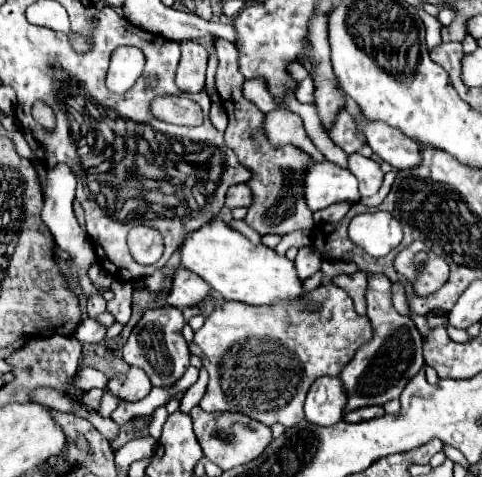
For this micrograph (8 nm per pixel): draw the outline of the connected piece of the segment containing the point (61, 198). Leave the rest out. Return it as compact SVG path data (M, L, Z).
M57 165L55 169L47 169L47 187L45 187L45 207L43 207L43 221L53 233L55 243L69 253L75 269L79 271L89 271L91 265L97 263L93 243L89 235L79 227L75 215L73 215L73 197L75 197L75 175L69 171L65 165Z

